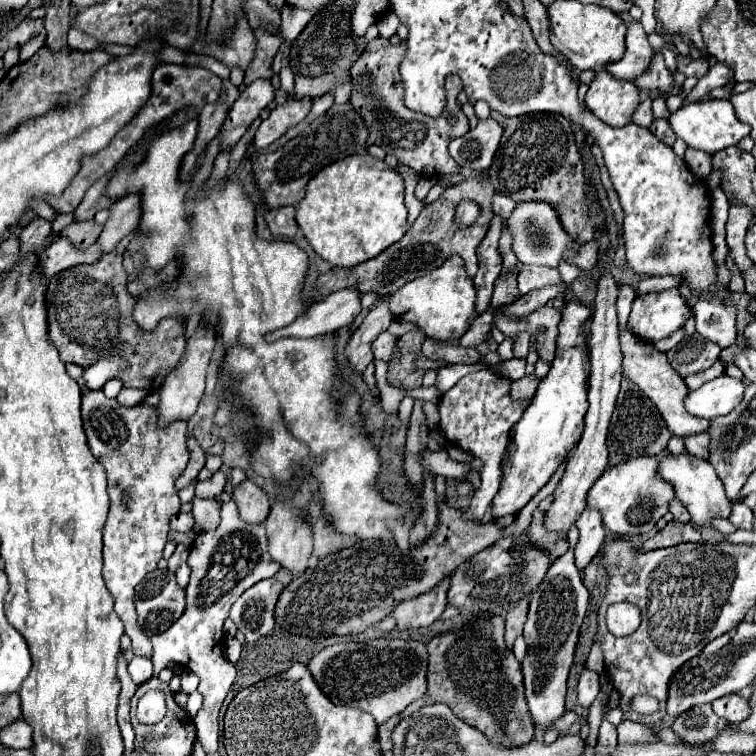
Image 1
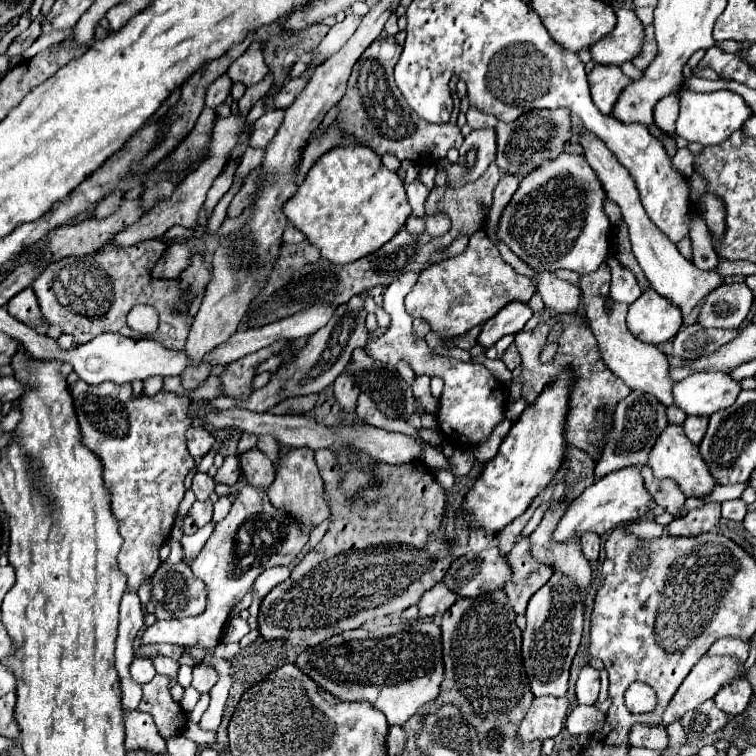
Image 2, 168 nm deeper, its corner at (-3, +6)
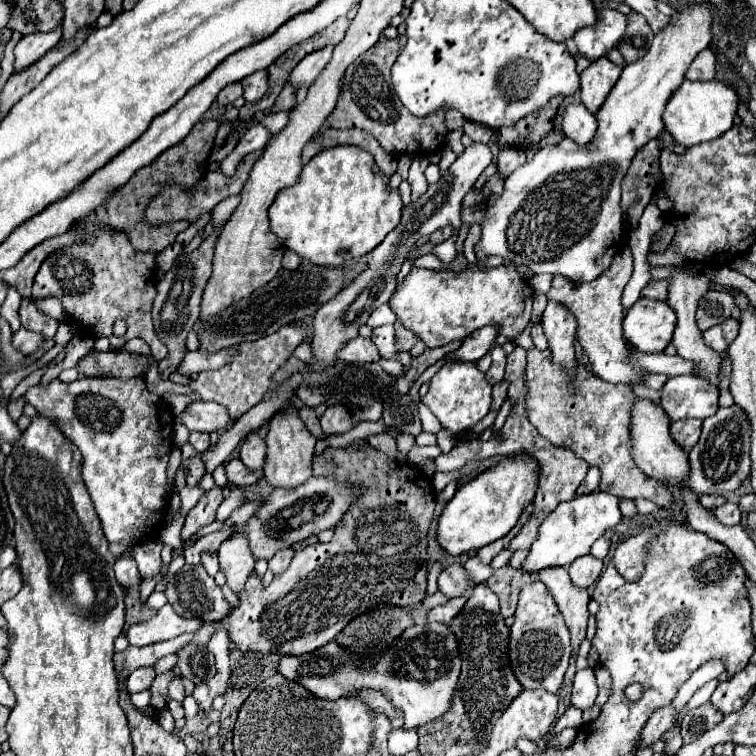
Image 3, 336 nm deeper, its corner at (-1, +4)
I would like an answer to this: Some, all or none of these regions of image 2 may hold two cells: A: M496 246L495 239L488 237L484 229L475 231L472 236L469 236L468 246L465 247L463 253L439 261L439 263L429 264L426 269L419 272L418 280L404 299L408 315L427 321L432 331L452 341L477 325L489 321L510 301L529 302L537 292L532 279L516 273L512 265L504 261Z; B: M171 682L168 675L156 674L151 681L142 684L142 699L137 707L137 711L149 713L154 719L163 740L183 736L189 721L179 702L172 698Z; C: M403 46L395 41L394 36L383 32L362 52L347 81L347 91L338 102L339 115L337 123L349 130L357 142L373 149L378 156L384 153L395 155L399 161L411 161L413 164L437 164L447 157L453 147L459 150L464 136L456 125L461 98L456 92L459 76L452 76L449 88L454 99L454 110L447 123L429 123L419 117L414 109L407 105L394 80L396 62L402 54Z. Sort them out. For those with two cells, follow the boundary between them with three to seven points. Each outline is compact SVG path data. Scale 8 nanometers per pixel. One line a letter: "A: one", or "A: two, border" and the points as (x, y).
A: one
B: one
C: one

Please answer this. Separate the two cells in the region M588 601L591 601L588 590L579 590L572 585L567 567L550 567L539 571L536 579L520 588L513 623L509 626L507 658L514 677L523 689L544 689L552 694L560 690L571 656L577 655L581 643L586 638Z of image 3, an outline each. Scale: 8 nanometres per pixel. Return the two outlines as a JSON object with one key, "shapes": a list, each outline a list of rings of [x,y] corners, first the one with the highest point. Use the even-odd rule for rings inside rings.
{"shapes":[[[[550,567],[539,571],[537,580],[542,581],[556,602],[565,626],[568,627],[572,646],[571,656],[577,655],[581,643],[586,638],[589,617],[588,590],[579,590],[572,585],[567,567]]],[[[537,579],[520,588],[507,646],[509,667],[523,689],[544,689],[555,694],[562,686],[569,667],[572,646],[568,627],[552,594]]]]}

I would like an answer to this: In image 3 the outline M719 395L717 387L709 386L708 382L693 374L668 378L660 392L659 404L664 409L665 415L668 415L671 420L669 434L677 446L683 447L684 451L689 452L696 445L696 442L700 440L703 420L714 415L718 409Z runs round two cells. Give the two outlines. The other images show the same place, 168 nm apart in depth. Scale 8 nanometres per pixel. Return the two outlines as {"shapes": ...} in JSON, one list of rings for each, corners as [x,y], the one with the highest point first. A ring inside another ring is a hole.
{"shapes":[[[[684,374],[668,378],[660,392],[659,404],[671,422],[695,418],[704,420],[716,413],[719,406],[719,395],[719,389],[709,386],[709,383],[705,382],[701,377],[696,377],[693,374]]],[[[698,418],[674,421],[670,424],[669,434],[677,446],[689,452],[700,440],[702,423],[703,420]]]]}

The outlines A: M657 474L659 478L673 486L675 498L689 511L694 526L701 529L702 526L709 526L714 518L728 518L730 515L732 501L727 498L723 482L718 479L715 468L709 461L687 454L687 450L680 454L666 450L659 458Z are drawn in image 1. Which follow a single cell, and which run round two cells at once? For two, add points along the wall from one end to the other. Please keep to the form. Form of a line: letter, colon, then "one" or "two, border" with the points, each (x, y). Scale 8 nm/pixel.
A: one

